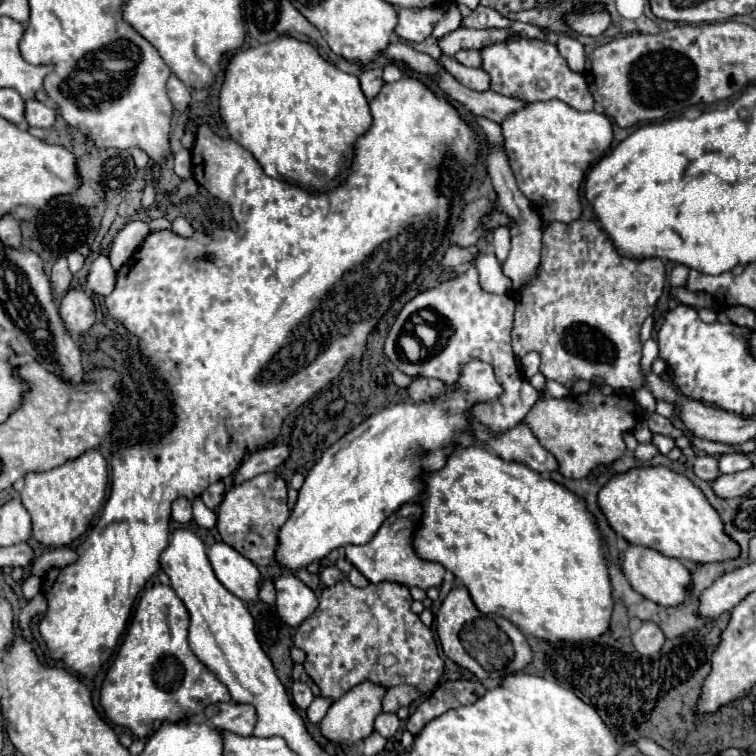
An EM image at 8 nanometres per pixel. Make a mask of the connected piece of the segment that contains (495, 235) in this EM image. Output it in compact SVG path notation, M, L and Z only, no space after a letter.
M496 228L492 232L492 244L494 244L494 254L500 264L506 262L508 252L510 252L510 232L506 228Z

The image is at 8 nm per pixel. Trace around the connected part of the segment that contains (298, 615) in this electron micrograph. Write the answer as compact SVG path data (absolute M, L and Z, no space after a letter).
M280 574L274 578L276 586L276 608L280 618L288 626L302 624L318 606L316 594L292 574Z

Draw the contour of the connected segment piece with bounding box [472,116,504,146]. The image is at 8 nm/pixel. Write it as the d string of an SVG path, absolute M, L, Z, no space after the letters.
M472 116L472 118L474 118L474 122L480 126L480 130L486 134L488 142L492 142L492 144L500 144L500 146L504 144L500 126L498 126L494 120L488 120L488 118L482 118L482 116Z

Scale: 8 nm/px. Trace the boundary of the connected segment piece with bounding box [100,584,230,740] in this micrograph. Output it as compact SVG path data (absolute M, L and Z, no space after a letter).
M156 584L148 590L144 590L144 594L140 596L140 602L136 606L132 626L128 628L128 632L122 640L122 646L120 646L120 650L118 650L118 654L116 654L116 658L114 658L106 678L104 678L100 702L106 710L108 718L114 724L130 728L140 740L148 738L148 734L154 730L156 720L162 720L162 722L164 720L176 722L176 720L182 720L182 718L194 720L194 718L202 716L202 712L208 704L230 700L228 688L190 650L190 646L188 646L188 626L190 626L188 610L170 586Z

